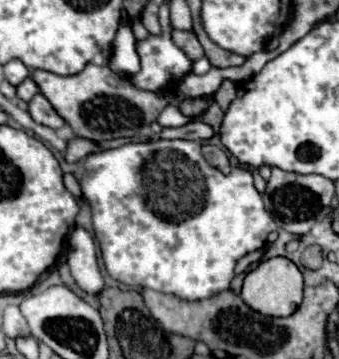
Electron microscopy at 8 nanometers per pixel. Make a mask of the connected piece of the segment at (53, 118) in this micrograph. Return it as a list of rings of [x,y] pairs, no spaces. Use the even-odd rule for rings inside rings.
[[[35,94],[31,98],[31,102],[29,102],[29,114],[31,114],[31,118],[35,122],[39,122],[43,126],[49,126],[49,128],[61,128],[65,124],[43,94]]]

